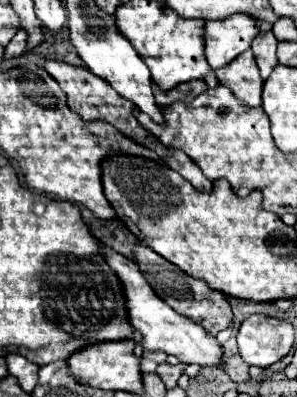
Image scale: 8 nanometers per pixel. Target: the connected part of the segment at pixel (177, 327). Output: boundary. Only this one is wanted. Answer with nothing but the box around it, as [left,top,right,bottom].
[102,247,222,367]

